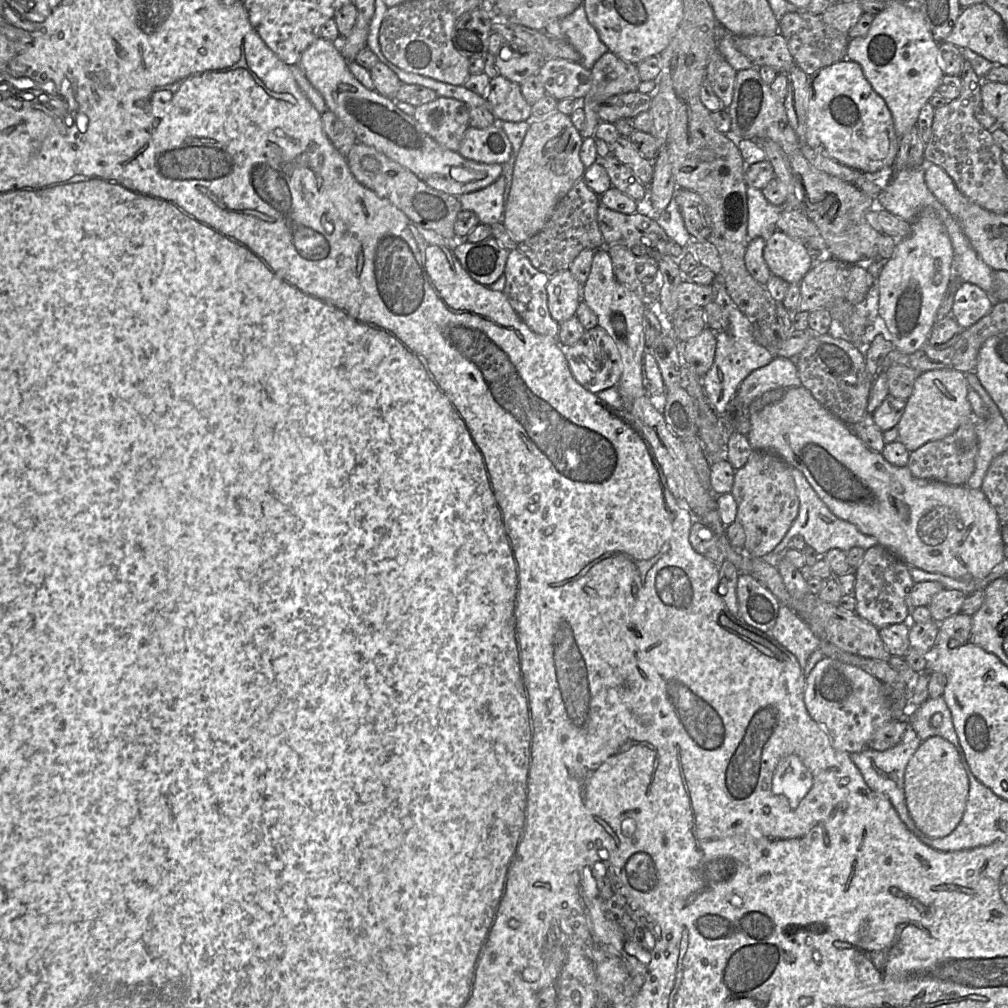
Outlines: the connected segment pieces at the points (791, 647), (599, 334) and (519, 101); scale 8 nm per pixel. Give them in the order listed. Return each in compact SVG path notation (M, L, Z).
M780 605L776 624L770 630L770 634L796 657L802 670L809 656L819 649L822 641L796 613L785 605Z
M597 326L586 330L576 344L565 347L564 351L574 379L586 390L597 395L618 385L622 374L622 361L614 341L603 328Z
M500 74L491 79L486 100L497 122L522 122L532 115L532 106L523 97L521 85Z

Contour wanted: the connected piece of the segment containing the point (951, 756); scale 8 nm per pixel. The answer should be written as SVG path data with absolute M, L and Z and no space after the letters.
M939 736L922 741L905 772L906 803L917 828L930 838L948 836L963 817L968 794L969 779L955 746Z

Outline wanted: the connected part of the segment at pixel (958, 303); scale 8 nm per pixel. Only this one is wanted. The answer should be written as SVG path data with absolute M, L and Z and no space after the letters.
M961 282L955 293L951 315L964 330L984 317L993 307L994 300L977 285Z

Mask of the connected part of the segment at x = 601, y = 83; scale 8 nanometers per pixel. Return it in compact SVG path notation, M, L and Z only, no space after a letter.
M608 51L591 70L592 87L584 98L585 127L580 131L583 139L594 137L600 118L598 109L607 99L638 90L642 82L637 65L625 61Z

